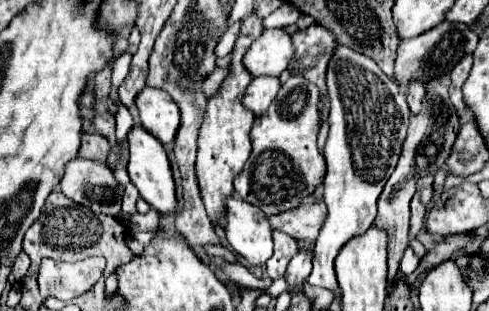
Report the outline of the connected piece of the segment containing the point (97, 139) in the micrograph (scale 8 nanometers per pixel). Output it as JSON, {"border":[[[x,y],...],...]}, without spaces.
{"border":[[[83,135],[81,137],[81,147],[79,147],[79,157],[83,159],[93,159],[93,161],[103,161],[107,159],[109,153],[109,143],[101,135]]]}

